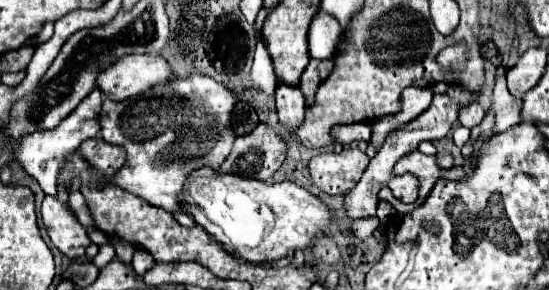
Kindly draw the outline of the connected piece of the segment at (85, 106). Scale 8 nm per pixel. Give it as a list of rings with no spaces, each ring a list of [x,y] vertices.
[[[92,90],[76,108],[76,112],[72,112],[68,118],[64,118],[54,130],[40,130],[34,134],[28,134],[22,138],[20,148],[16,150],[18,162],[24,166],[24,170],[34,176],[40,184],[40,188],[44,190],[44,194],[48,196],[56,196],[56,176],[60,172],[60,168],[66,162],[66,156],[76,152],[78,146],[88,140],[88,138],[96,138],[100,134],[100,104],[102,104],[102,94],[100,90]]]

